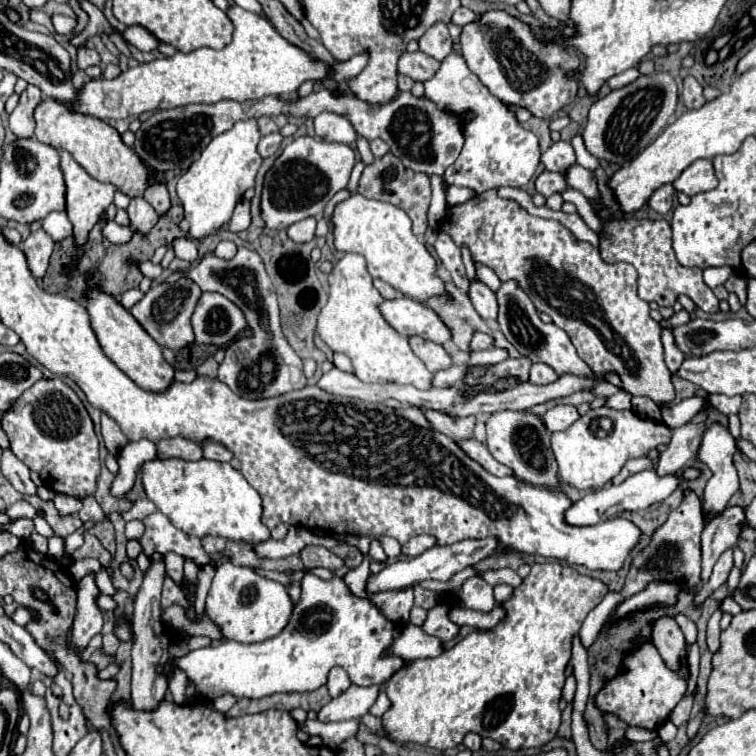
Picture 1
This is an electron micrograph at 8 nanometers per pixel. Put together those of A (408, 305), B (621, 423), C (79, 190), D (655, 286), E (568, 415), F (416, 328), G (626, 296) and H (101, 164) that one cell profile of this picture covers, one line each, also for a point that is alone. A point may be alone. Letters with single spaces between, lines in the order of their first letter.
A F
B
C
D
E
G
H

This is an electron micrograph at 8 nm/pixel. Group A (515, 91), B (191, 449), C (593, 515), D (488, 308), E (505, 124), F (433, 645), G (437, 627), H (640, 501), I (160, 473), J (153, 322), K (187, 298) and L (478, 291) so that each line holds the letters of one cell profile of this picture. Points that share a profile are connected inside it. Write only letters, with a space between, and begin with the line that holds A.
A
B
C H
D L
E
F
G
I
J K

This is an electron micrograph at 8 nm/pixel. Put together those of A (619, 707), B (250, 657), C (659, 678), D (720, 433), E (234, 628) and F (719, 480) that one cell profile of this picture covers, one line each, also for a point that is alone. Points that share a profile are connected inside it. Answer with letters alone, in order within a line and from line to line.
A C
B
D F
E

